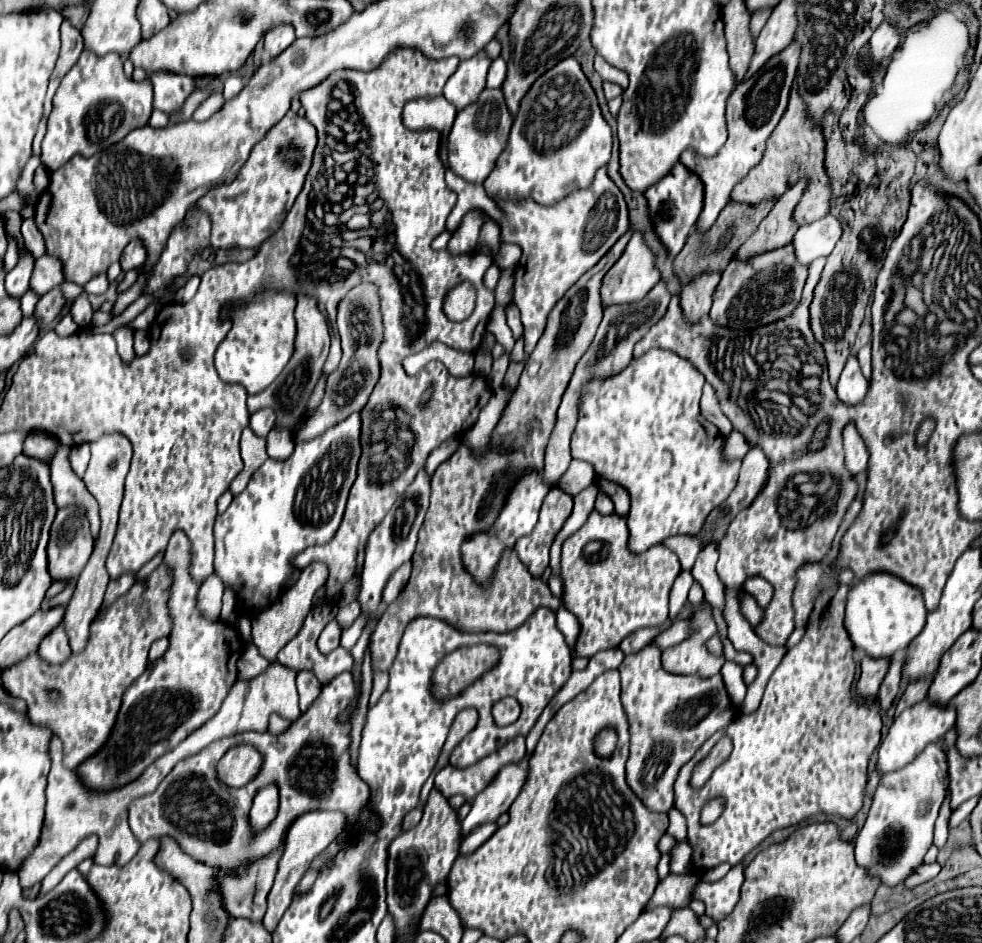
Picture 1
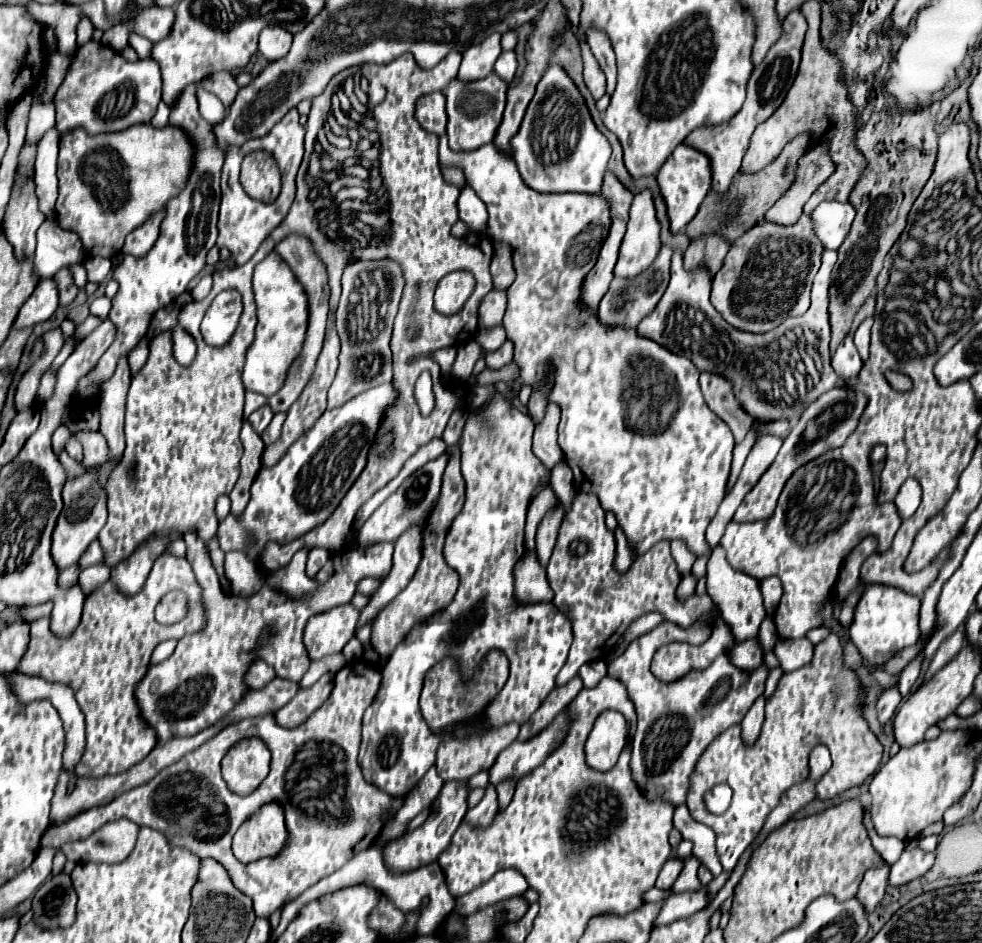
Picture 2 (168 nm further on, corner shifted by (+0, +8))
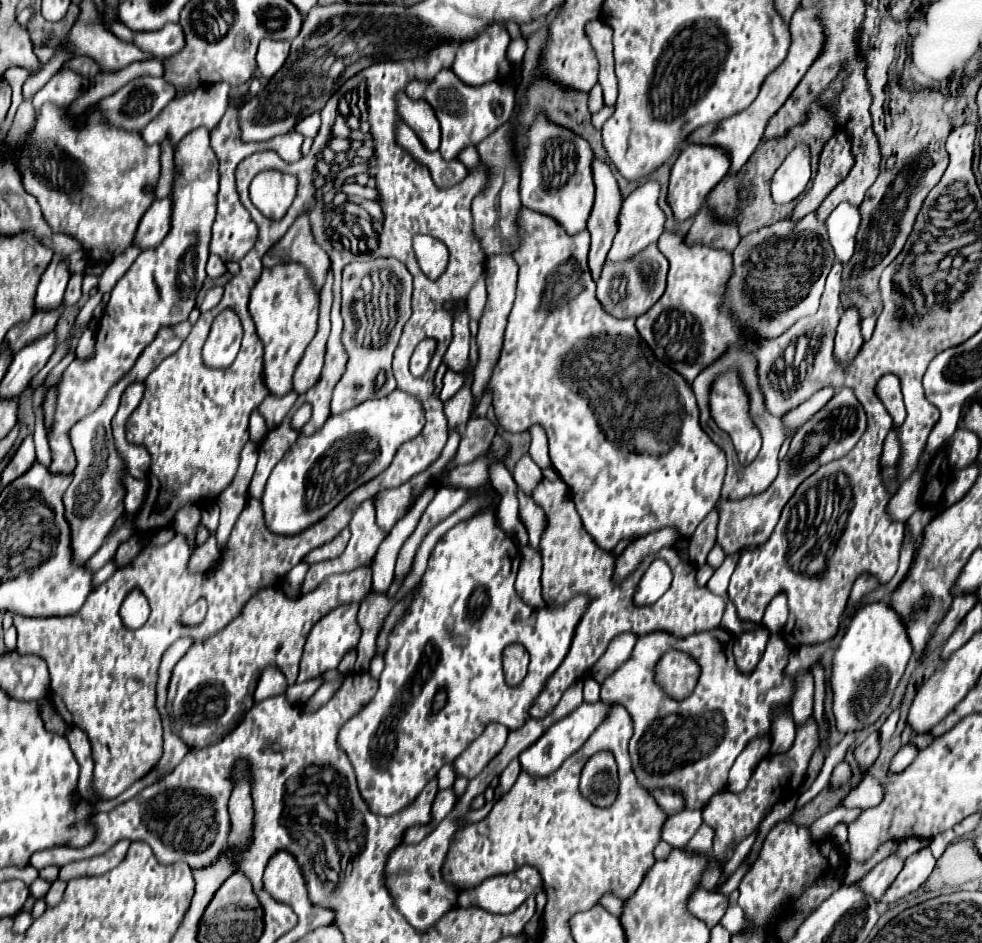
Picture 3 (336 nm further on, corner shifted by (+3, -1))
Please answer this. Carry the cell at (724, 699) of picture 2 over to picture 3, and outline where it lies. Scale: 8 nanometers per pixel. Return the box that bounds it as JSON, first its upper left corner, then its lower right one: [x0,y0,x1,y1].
[600,627,794,809]

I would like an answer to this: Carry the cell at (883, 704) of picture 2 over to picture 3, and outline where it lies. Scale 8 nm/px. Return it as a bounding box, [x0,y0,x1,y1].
[854,731,880,767]

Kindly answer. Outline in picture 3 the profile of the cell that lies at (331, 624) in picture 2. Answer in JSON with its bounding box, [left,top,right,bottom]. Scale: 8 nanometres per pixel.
[296,603,360,683]

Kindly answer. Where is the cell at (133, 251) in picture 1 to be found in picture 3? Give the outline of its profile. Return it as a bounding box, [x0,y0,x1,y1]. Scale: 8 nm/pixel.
[134,197,172,251]

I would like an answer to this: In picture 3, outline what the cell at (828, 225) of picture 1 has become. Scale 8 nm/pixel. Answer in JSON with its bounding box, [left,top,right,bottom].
[826,203,860,263]

